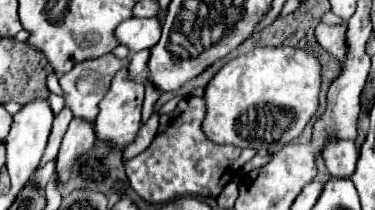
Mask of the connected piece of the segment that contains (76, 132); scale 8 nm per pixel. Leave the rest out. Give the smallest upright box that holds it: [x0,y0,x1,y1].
[56,118,94,186]

